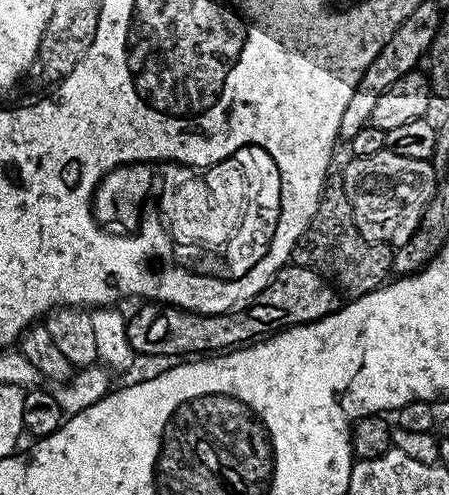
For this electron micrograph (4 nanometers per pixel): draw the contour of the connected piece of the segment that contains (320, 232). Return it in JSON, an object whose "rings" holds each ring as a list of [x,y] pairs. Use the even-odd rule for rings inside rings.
{"rings":[[[327,182],[320,194],[320,206],[316,206],[312,222],[308,222],[308,230],[304,230],[296,242],[292,260],[320,274],[320,278],[327,280],[343,297],[353,298],[387,283],[393,257],[394,248],[391,245],[378,244],[360,234],[352,214],[352,202],[348,202],[348,194],[341,183]]]}

